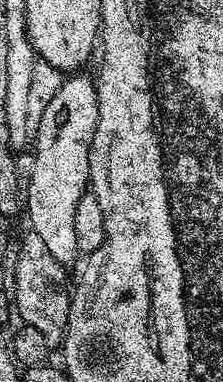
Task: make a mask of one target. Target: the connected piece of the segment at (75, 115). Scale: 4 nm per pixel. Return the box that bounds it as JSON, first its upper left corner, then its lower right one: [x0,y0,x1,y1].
[24,72,98,268]

